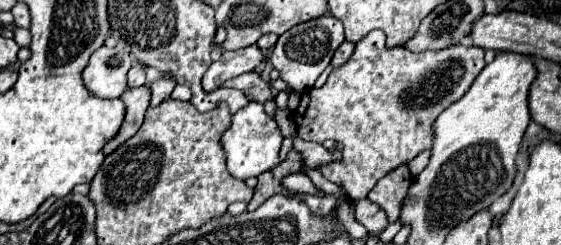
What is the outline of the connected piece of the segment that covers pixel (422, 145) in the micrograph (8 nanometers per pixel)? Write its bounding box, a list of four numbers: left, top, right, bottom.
[293,30,483,202]

